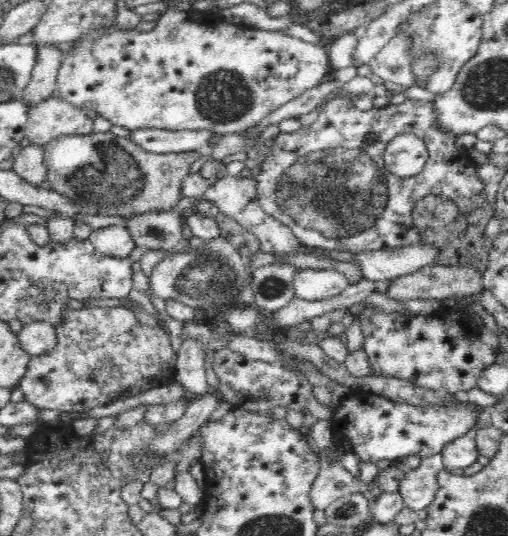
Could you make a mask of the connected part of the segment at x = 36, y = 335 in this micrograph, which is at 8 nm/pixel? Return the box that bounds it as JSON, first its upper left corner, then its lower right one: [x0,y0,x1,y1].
[17,321,56,357]

